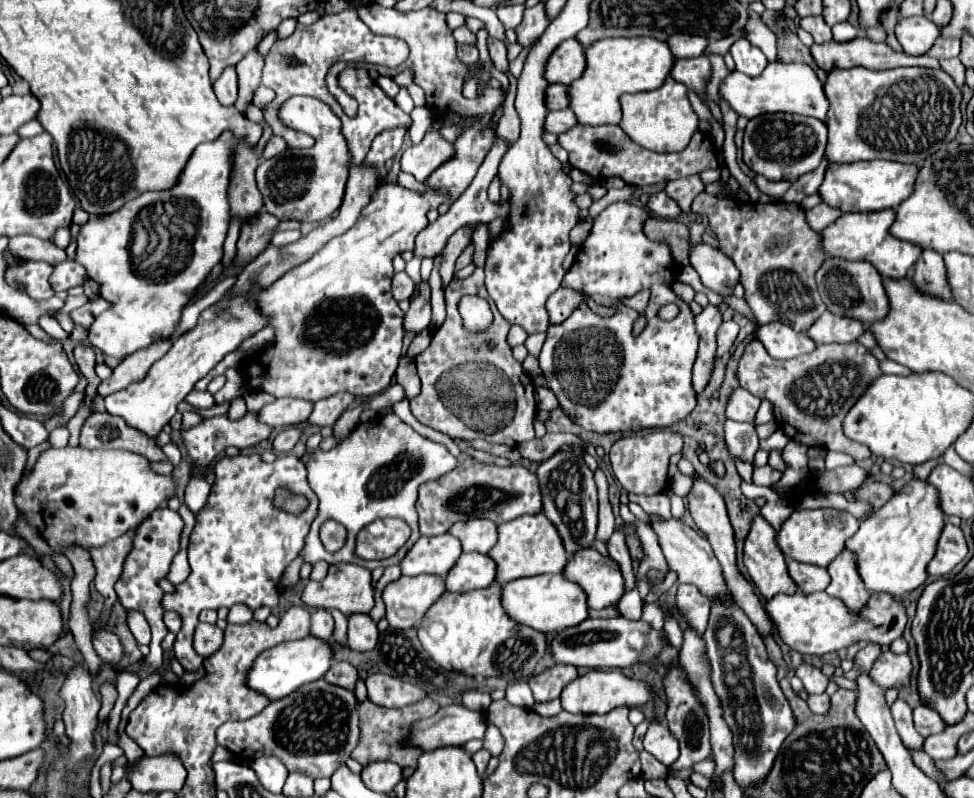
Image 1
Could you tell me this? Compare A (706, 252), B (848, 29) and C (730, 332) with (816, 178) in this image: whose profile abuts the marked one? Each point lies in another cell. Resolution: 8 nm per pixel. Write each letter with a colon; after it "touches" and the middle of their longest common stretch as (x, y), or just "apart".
A: apart
B: apart
C: apart

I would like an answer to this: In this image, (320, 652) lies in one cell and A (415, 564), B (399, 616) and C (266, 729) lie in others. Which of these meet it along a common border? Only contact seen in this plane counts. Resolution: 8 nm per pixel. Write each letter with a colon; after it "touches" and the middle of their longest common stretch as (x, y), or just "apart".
A: apart
B: apart
C: touches (296, 689)

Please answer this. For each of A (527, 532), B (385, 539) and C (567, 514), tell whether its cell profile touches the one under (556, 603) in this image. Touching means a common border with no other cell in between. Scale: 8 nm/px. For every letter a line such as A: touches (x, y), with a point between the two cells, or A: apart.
A: touches (530, 576)
B: apart
C: apart

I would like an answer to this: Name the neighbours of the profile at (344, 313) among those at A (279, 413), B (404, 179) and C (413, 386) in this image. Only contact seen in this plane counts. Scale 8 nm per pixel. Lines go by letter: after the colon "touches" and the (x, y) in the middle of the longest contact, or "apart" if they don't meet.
A: touches (297, 397)
B: touches (412, 189)
C: touches (397, 366)

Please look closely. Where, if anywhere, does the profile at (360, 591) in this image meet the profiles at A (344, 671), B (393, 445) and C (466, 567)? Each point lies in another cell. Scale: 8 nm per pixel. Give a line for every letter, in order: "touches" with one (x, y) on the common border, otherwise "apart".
A: apart
B: touches (352, 563)
C: apart

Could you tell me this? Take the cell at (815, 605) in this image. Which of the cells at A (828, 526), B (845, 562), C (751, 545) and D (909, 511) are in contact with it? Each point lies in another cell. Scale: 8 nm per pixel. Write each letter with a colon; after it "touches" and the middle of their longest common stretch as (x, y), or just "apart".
A: apart
B: touches (845, 606)
C: touches (781, 592)
D: touches (888, 595)

